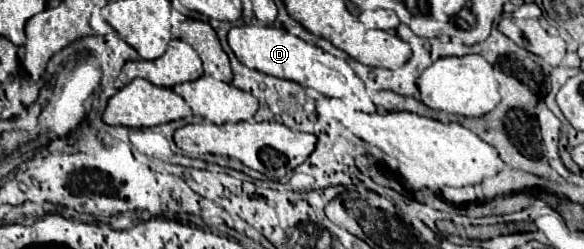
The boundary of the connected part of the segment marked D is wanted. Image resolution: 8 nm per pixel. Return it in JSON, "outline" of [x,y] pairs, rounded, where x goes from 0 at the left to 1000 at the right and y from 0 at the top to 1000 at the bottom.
{"outline":[[[449,96],[397,112],[390,129],[390,177],[394,177],[397,209],[404,217],[404,233],[428,281],[442,281],[442,289],[452,289],[469,313],[510,329],[517,345],[545,361],[555,386],[586,394],[610,442],[644,450],[637,394],[630,386],[620,321],[613,313],[613,297],[603,281],[603,265],[592,241],[575,233],[531,169],[521,169],[517,153],[497,137],[486,112],[449,104]]]}

